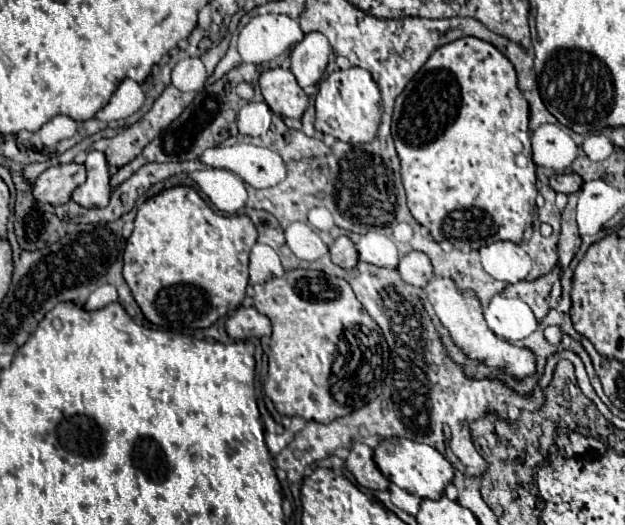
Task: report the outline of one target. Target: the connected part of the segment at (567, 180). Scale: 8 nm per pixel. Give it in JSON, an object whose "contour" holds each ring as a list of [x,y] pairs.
{"contour":[[[562,172],[562,174],[554,174],[550,178],[550,186],[552,190],[556,192],[564,192],[564,194],[572,194],[572,192],[578,192],[582,188],[582,178],[576,174],[576,172]]]}

